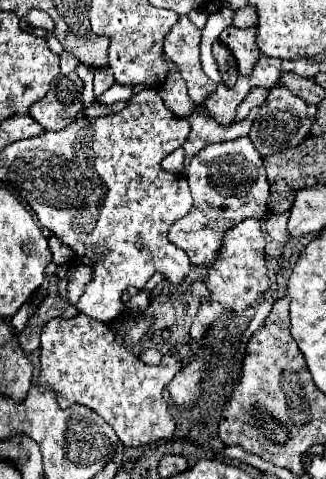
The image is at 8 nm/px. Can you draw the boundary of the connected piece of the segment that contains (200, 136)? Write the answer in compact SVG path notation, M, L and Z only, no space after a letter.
M253 108L245 120L233 122L229 126L221 126L213 118L207 118L195 110L189 116L191 132L189 132L187 142L183 144L185 156L195 156L199 150L203 150L209 144L217 144L217 142L225 142L225 140L237 140L237 138L247 136L259 110L260 108Z

